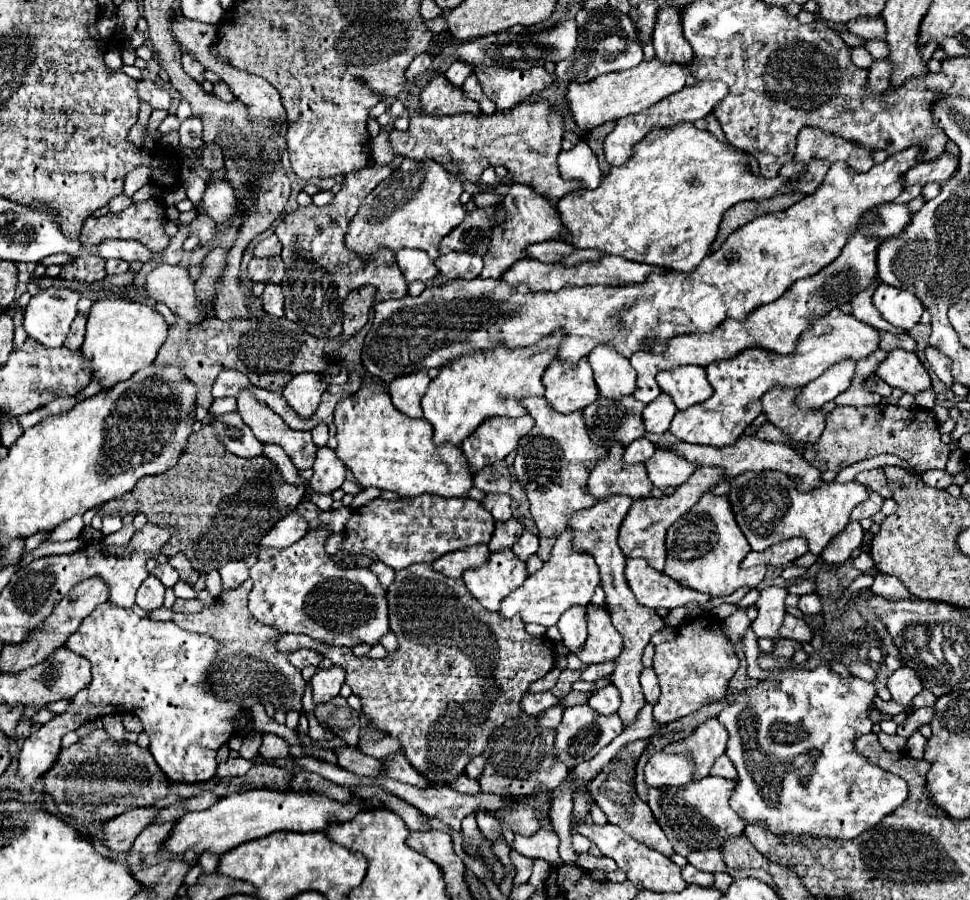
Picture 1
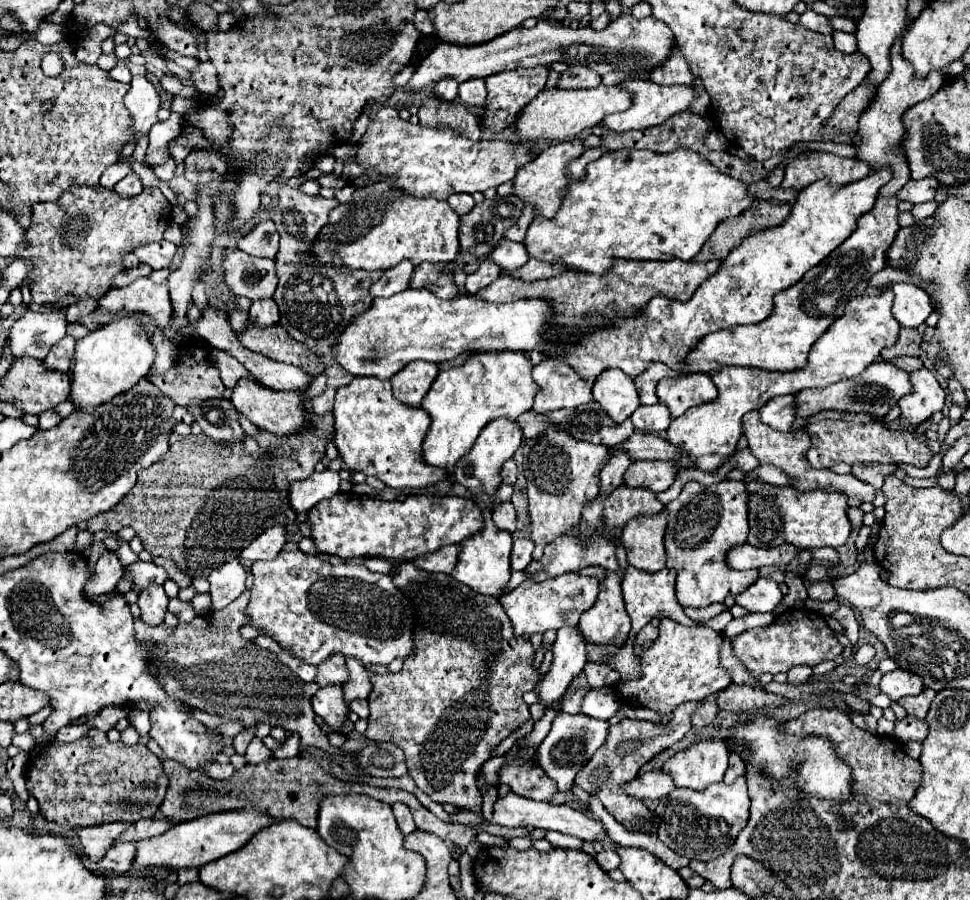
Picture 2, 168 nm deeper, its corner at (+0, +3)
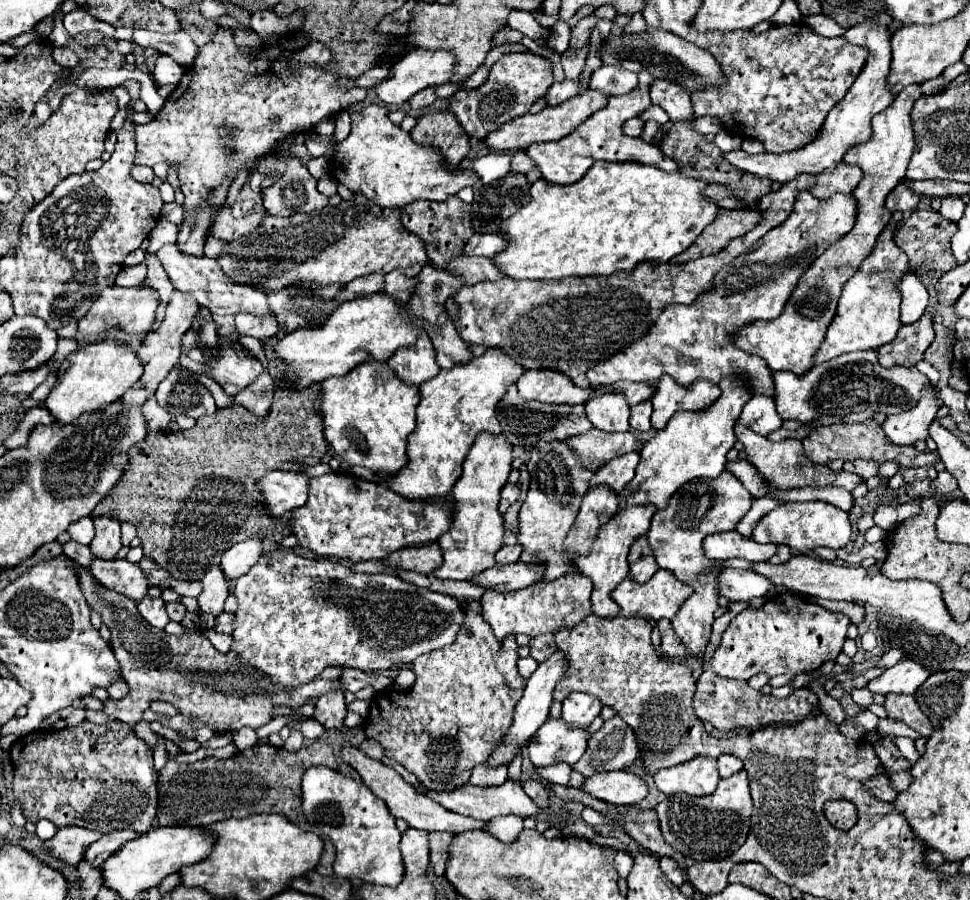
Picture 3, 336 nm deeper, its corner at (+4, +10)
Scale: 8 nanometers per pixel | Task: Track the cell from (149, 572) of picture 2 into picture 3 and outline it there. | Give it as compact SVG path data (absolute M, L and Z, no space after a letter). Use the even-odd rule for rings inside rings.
M93 559L91 573L101 581L107 589L125 593L133 601L139 601L147 595L149 583L145 573L141 571L139 563L131 563L127 559L113 559L113 561L101 561Z

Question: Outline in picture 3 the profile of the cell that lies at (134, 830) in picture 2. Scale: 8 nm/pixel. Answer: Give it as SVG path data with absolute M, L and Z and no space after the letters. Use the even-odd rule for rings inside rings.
M121 829L121 831L113 831L113 833L107 833L103 835L99 841L95 841L87 853L85 853L85 859L93 865L101 865L105 863L125 841L129 839L135 839L139 837L137 833L133 833L133 829Z

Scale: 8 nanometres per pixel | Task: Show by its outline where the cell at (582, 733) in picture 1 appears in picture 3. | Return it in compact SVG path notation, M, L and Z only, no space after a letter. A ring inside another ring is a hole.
M549 717L531 737L529 759L535 767L557 763L575 765L587 749L587 727L569 727L563 717Z

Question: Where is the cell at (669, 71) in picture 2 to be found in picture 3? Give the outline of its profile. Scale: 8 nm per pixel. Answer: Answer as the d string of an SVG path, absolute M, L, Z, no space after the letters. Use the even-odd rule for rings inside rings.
M655 79L651 83L651 101L653 101L653 105L663 107L667 111L667 115L671 117L671 121L689 119L693 115L689 91L683 89L679 83Z

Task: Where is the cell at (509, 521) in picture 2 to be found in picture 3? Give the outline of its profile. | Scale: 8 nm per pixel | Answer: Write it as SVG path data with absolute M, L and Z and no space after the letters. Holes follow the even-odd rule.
M507 483L503 489L501 489L501 501L499 501L499 511L505 513L507 507L511 503L515 503L519 499L519 485L511 485Z

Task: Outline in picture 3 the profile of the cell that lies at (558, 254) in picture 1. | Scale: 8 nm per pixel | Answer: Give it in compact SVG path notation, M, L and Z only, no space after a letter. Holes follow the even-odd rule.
M499 233L493 235L473 235L467 245L465 245L465 253L467 255L481 255L481 257L495 257L497 253L501 253L503 249L507 249L507 241L505 237L501 237Z

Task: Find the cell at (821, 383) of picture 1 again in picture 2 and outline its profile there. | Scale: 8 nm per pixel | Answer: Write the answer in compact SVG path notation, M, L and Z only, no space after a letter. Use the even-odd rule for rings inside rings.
M793 394L771 398L771 400L759 410L759 418L761 418L761 422L765 422L767 426L771 426L771 428L775 428L775 430L779 430L779 432L789 432L793 420L795 420Z

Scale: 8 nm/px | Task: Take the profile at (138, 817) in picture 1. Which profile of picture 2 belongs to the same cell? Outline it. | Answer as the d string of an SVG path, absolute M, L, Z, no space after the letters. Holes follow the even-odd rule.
M113 822L113 824L101 824L101 826L91 826L91 828L81 828L77 832L77 836L81 840L83 854L89 860L99 862L105 856L105 852L113 846L113 842L119 838L119 834L127 830L127 826L129 824Z

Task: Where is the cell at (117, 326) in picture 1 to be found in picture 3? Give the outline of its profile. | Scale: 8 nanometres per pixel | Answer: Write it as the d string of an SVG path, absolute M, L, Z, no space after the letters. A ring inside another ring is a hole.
M115 339L89 343L65 357L57 371L57 383L45 399L45 407L57 423L69 423L83 413L103 409L117 401L141 377L141 373L143 365L129 343L119 343Z

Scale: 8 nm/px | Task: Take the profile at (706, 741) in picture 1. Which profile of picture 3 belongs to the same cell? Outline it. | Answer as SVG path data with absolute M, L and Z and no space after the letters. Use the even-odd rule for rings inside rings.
M697 755L691 761L659 769L655 775L655 785L671 795L671 793L691 793L691 795L707 795L717 789L719 783L719 771L717 771L717 761L711 757Z

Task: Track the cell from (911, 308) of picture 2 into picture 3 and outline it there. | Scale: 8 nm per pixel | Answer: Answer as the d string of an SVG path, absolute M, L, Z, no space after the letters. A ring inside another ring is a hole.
M905 273L895 283L901 295L901 323L915 323L929 305L929 293L915 273Z

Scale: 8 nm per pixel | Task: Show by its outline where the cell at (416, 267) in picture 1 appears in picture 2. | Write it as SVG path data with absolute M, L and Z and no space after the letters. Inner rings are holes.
M403 260L401 264L389 268L389 272L385 272L385 274L371 286L369 294L371 294L371 296L389 298L389 296L393 296L393 294L397 294L397 292L403 292L403 290L407 288L407 284L409 284L409 278L411 278L411 274L413 274L413 268L415 268L415 266L413 266L411 262L407 262L407 260Z

